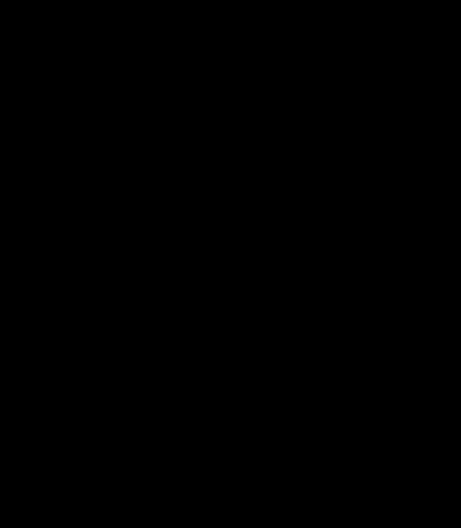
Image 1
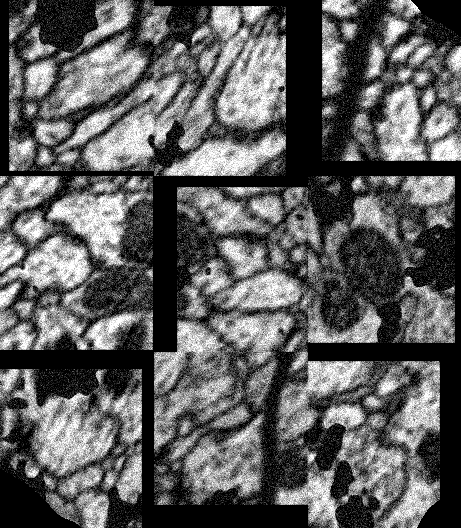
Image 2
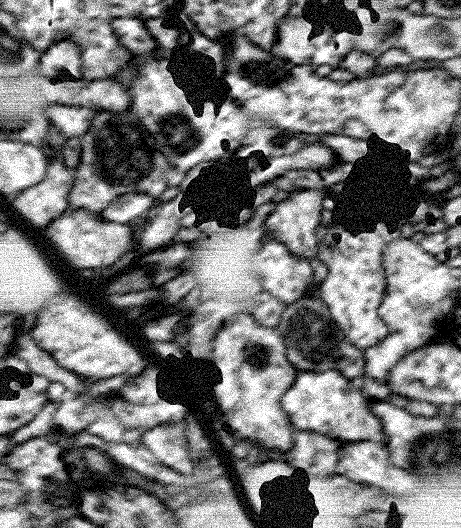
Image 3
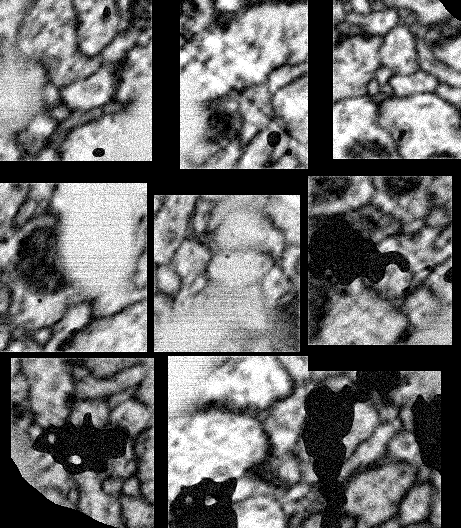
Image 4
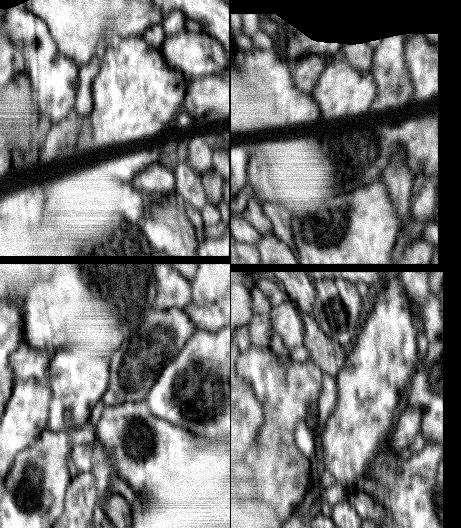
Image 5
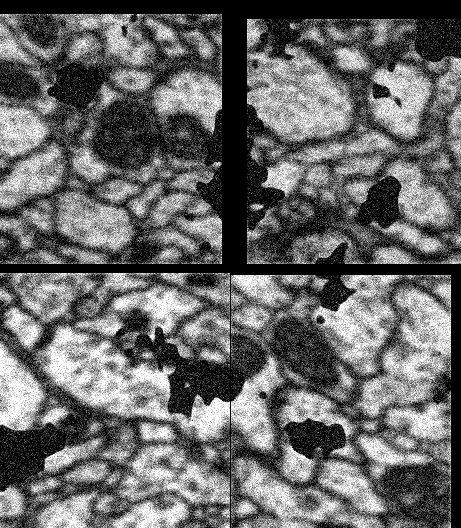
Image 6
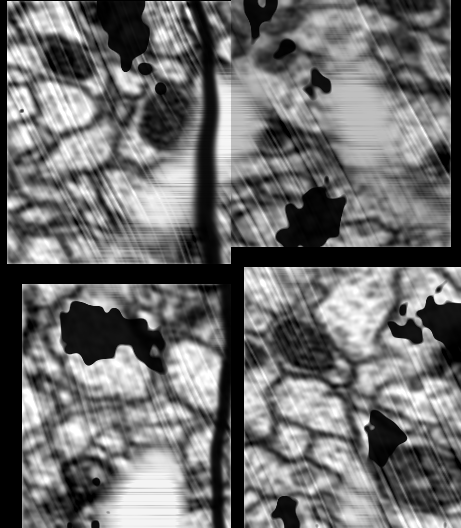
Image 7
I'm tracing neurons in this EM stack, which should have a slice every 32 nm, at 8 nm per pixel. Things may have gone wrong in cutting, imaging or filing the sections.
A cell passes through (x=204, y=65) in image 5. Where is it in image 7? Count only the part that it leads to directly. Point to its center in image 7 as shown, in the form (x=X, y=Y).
(x=45, y=257)

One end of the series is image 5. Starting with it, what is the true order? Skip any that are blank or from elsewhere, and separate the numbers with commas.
5, 4, 2, 6, 7, 3

